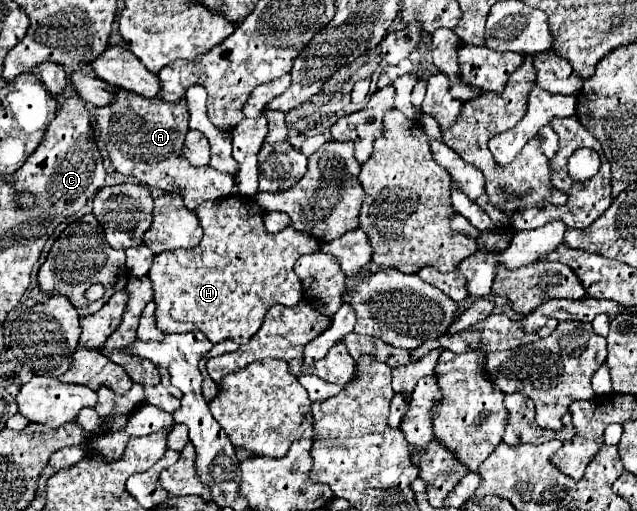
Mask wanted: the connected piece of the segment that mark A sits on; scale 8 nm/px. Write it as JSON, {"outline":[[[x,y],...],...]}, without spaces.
{"outline":[[[118,89],[116,103],[104,109],[94,109],[102,141],[110,153],[110,161],[122,175],[136,177],[142,185],[158,187],[166,193],[180,193],[184,205],[194,211],[204,201],[214,201],[232,191],[232,177],[216,173],[212,167],[194,167],[182,157],[184,139],[188,133],[188,109],[182,99],[178,105],[162,99],[146,99]]]}

